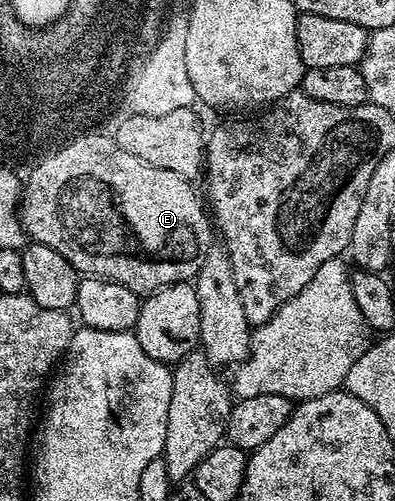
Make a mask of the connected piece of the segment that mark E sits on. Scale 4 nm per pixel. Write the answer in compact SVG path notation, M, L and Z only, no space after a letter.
M89 133L86 137L83 136L74 136L60 147L46 152L41 158L46 157L30 171L29 178L27 176L24 178L19 216L26 234L36 244L51 247L51 251L59 251L63 255L63 259L67 259L73 264L73 268L77 270L78 274L103 277L107 281L114 281L135 291L138 295L148 295L156 289L162 289L180 281L192 282L199 269L203 267L207 251L215 243L215 229L203 201L203 206L201 206L196 191L189 186L192 185L190 178L175 175L175 171L163 171L163 167L151 167L151 163L143 163L143 159L131 155L131 151L123 151L123 147L119 147L112 136L104 137L101 133Z

